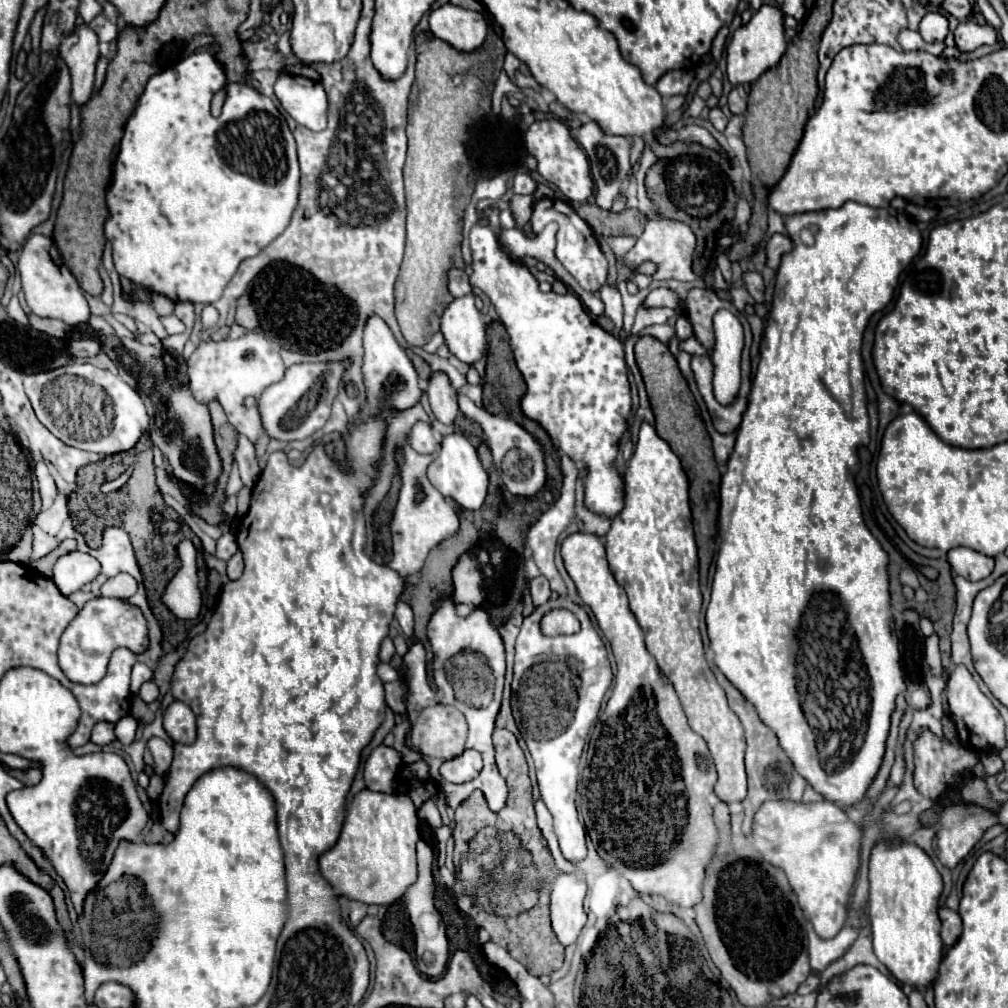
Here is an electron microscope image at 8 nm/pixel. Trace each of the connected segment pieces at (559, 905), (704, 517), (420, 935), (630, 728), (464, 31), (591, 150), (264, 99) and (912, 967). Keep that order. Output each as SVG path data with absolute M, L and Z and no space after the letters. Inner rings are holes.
M558 874L554 878L550 900L552 930L564 946L576 942L582 926L586 924L588 916L582 906L584 896L586 882L578 878L578 874Z
M642 336L638 340L634 352L636 352L636 362L638 362L640 372L644 376L646 392L650 396L652 410L656 416L656 432L678 454L678 458L682 460L682 466L686 468L686 472L690 476L688 480L690 480L690 504L692 504L692 514L694 514L694 532L696 532L696 542L698 542L698 556L702 562L702 582L706 582L708 568L712 564L714 550L716 550L716 544L714 544L716 528L712 528L712 526L716 524L718 512L716 512L714 502L716 502L718 488L720 488L720 472L716 468L712 440L710 440L706 426L700 418L698 404L688 388L688 382L682 376L678 362L672 356L672 352L668 350L668 346L654 336Z
M423 839L416 844L418 878L404 894L406 910L410 914L410 922L416 934L416 962L422 974L429 977L439 977L446 969L449 961L449 946L444 934L444 924L440 920L440 912L434 908L434 878L432 865L434 862L433 848Z
M574 532L564 538L560 550L564 566L574 580L582 600L592 608L598 626L612 646L612 654L618 666L616 686L594 726L588 748L588 766L582 770L582 780L578 784L580 812L584 816L586 830L598 854L624 878L628 878L636 892L662 894L668 902L690 908L702 900L704 870L712 860L718 842L712 806L708 802L708 796L714 792L714 784L718 780L710 750L704 738L690 730L674 686L660 672L656 660L646 650L644 632L628 606L626 590L616 582L608 566L602 538L590 532ZM652 716L654 722L658 720L658 734L654 734L650 728L654 724L650 720Z
M444 4L438 10L432 10L430 30L436 38L448 42L456 50L472 52L486 38L486 20L480 12Z
M596 122L582 124L578 134L576 134L576 140L584 148L588 162L590 162L592 180L596 186L596 200L594 202L604 210L610 210L612 200L620 192L620 186L630 172L630 142L624 136L610 136L610 134L602 132L602 128Z
M200 48L194 54L186 56L182 62L178 62L176 66L172 66L160 74L154 74L150 78L132 118L128 120L128 124L124 128L124 136L120 142L120 152L118 152L118 160L116 160L116 168L114 168L114 180L106 194L110 218L104 224L104 232L112 244L112 250L114 250L114 266L120 276L130 278L132 282L136 282L152 292L164 294L174 302L178 302L178 300L202 302L202 304L216 302L222 296L230 278L234 276L238 264L244 258L256 256L264 246L268 246L276 236L280 236L284 232L284 228L290 224L292 212L298 206L298 192L300 192L300 168L298 168L298 156L296 156L296 140L294 140L284 116L278 112L278 108L274 106L274 102L268 96L256 92L250 86L228 82L224 64L218 62L210 50ZM218 90L226 90L226 102L224 102L222 114L218 118L214 118L210 114L210 102L212 102L212 94Z
M898 836L878 838L870 852L870 928L874 938L874 952L878 960L890 970L890 974L904 984L914 988L928 986L938 972L942 960L942 940L940 940L940 918L938 918L938 898L942 894L942 876L936 870L932 858L914 842L900 840Z

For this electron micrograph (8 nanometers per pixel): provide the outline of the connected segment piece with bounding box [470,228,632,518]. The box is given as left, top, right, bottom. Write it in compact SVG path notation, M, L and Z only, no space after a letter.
M472 228L472 232L470 232L470 248L472 248L472 270L474 270L472 276L470 276L470 284L472 284L472 286L478 286L478 288L492 300L492 304L494 304L494 308L496 308L496 312L498 312L498 316L500 316L500 320L502 320L502 324L506 326L506 332L508 332L508 336L510 336L510 346L512 346L512 352L514 352L516 366L518 366L518 370L522 372L522 376L524 376L524 380L526 380L526 386L528 386L526 396L522 398L522 412L524 412L528 418L532 418L532 420L536 420L536 422L542 424L542 428L550 434L550 438L552 438L554 446L558 446L558 450L562 450L564 454L568 454L572 460L582 460L582 462L588 466L590 472L588 472L588 476L586 476L586 480L584 480L586 506L588 506L592 512L596 512L596 514L606 514L606 516L614 518L614 516L622 510L622 504L624 504L624 496L622 496L624 482L620 480L618 472L614 472L614 470L616 470L616 468L614 468L614 458L616 458L616 454L618 454L618 440L622 438L622 434L624 434L626 428L628 428L626 418L628 418L630 408L632 408L632 390L630 390L630 382L628 382L628 370L626 370L626 362L624 362L624 348L622 348L620 336L612 336L610 332L602 330L602 328L588 316L588 312L584 310L584 306L582 306L582 302L580 302L580 298L578 298L576 294L560 296L560 294L556 294L556 292L548 292L548 294L540 292L538 280L534 278L534 274L530 272L530 268L528 268L526 264L522 264L520 260L510 258L510 254L506 252L506 248L500 244L498 234L496 234L492 228Z

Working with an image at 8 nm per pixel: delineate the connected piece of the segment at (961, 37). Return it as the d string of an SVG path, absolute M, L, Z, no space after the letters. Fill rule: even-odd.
M960 22L954 30L954 42L960 52L972 52L982 44L996 44L996 30L992 26L978 26L976 22Z

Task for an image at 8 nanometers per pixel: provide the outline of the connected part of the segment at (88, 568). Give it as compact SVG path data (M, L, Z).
M68 552L58 558L54 566L54 584L64 596L70 596L72 592L80 590L84 584L92 582L100 574L100 564L94 560L94 556L84 552Z

